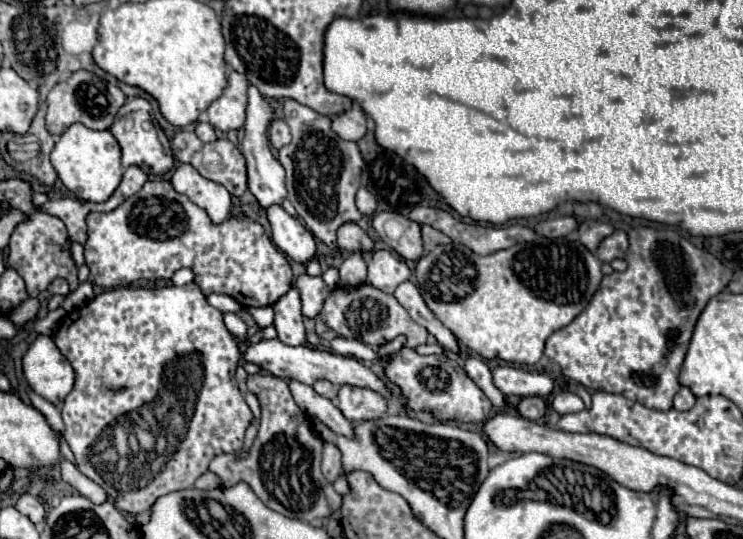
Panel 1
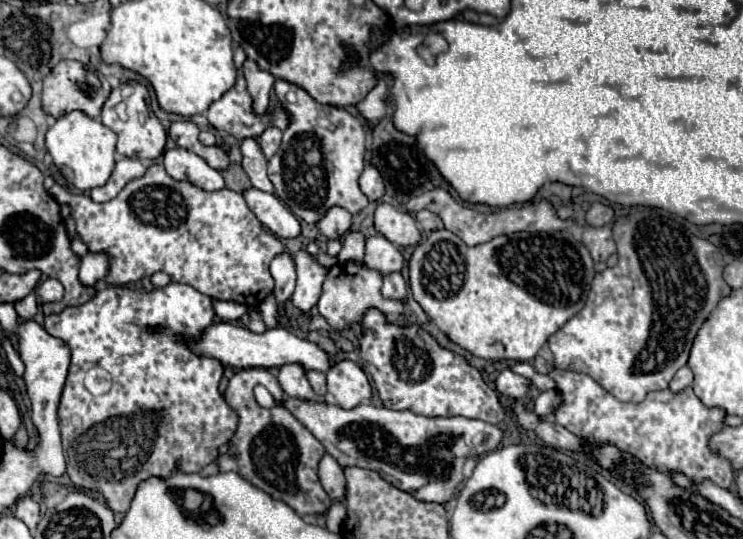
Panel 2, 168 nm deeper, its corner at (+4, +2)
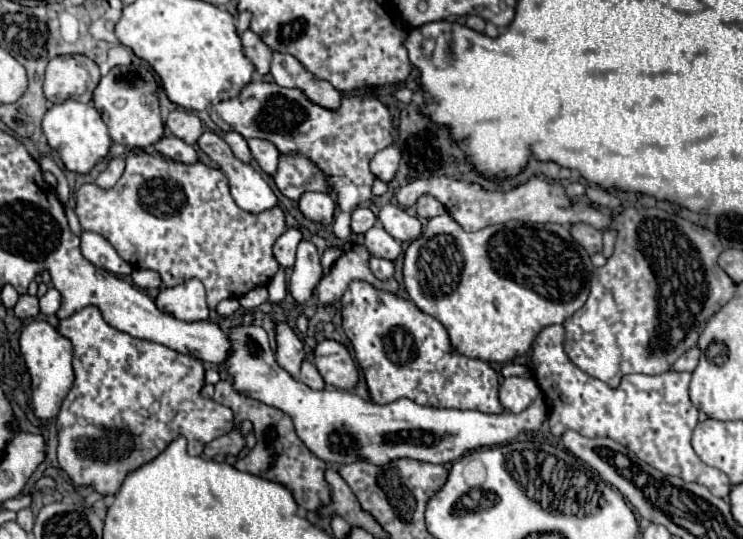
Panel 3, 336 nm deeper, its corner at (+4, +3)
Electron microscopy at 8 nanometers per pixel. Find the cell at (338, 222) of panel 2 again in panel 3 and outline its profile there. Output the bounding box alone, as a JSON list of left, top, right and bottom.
[299,193,337,227]

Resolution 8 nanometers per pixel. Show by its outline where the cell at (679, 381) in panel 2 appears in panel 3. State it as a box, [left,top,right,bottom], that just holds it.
[673,347,699,373]

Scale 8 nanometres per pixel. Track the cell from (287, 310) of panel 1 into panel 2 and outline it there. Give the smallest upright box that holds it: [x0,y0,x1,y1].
[271,252,295,306]

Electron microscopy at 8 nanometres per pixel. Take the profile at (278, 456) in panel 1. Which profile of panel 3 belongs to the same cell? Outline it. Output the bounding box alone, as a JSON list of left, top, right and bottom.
[213,379,331,511]

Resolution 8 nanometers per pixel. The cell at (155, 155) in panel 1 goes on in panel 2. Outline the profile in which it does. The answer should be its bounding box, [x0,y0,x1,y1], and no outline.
[101,96,167,160]

